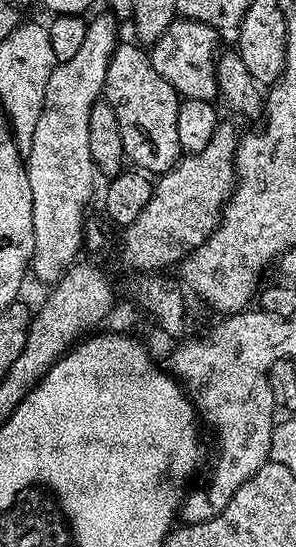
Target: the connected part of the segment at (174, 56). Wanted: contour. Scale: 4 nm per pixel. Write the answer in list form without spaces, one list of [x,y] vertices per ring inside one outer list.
[[[176,19],[167,26],[165,33],[156,43],[150,44],[149,54],[153,69],[175,87],[175,91],[183,99],[211,101],[216,98],[215,61],[220,50],[220,32],[215,28],[199,23],[195,19]]]

